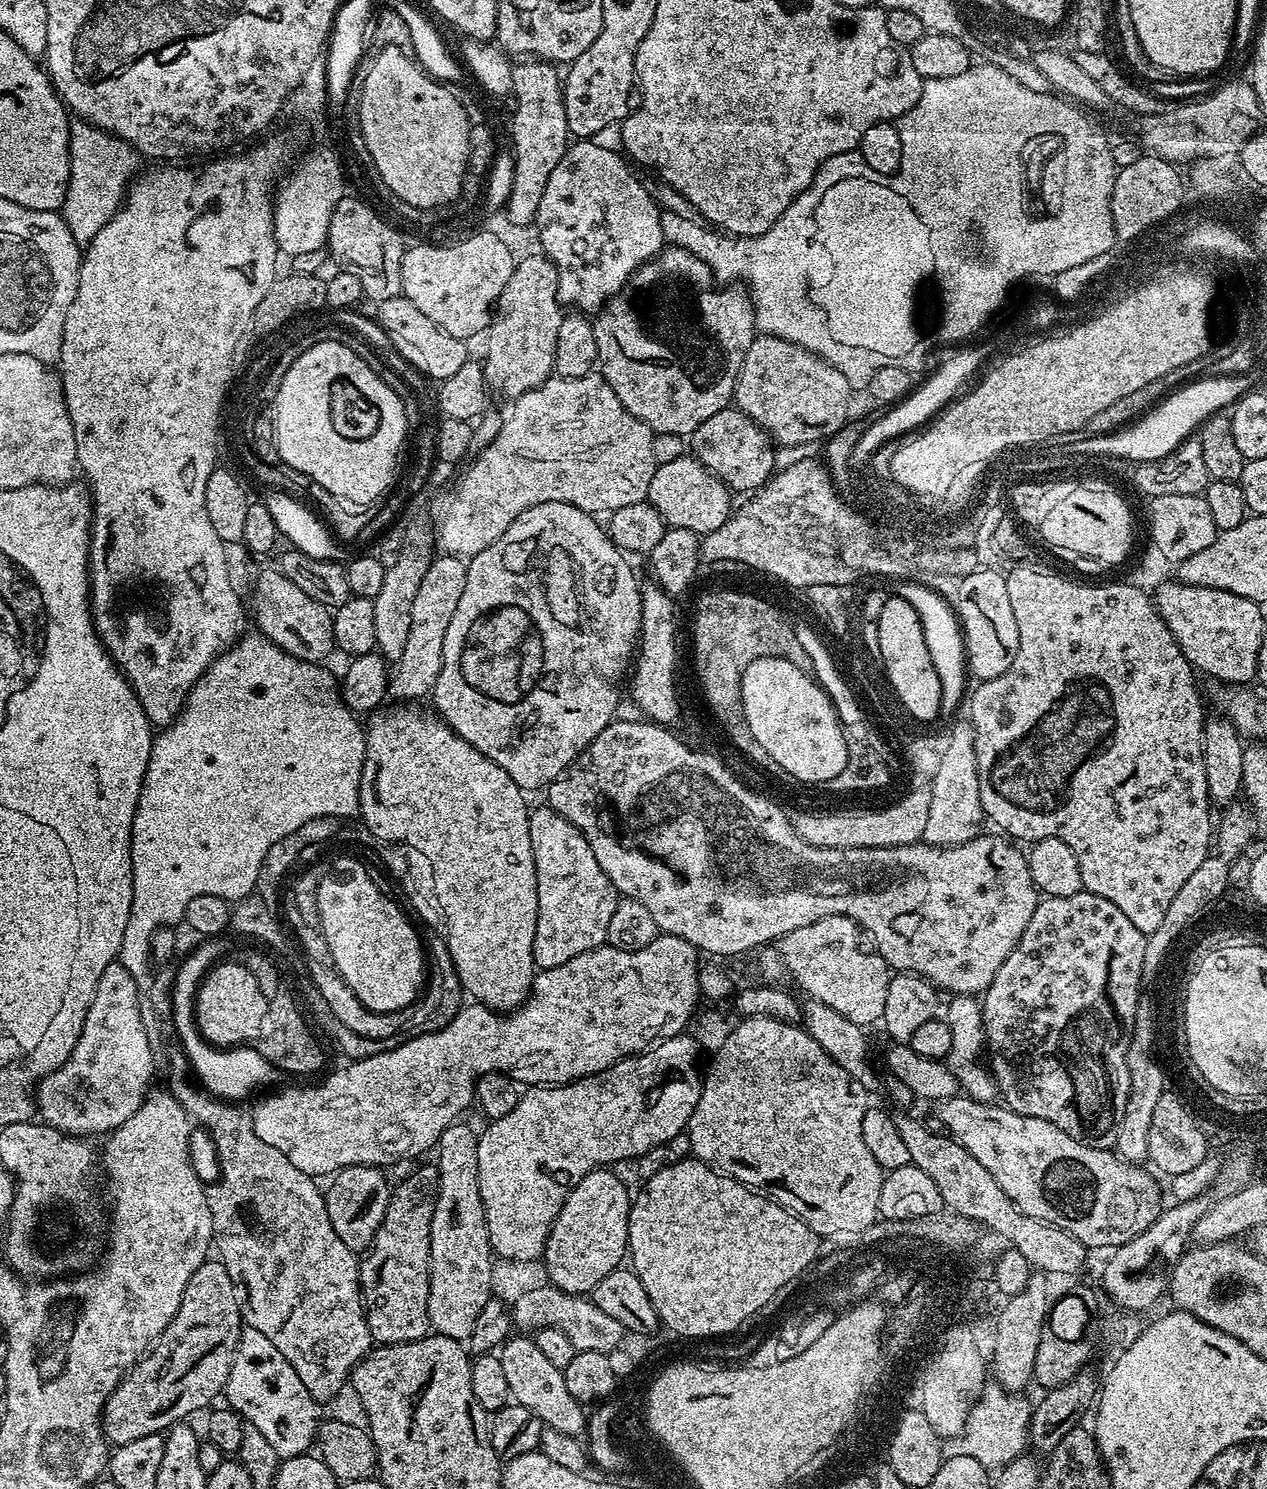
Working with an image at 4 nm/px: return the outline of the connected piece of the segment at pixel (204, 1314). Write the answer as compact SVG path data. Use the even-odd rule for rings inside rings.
M209 1258L205 1260L202 1266L198 1266L198 1270L194 1270L194 1274L190 1278L190 1282L186 1282L186 1290L182 1294L182 1302L178 1306L178 1310L174 1314L174 1318L166 1326L166 1330L160 1337L157 1338L156 1343L148 1349L147 1353L137 1360L136 1365L133 1366L132 1371L121 1380L120 1384L110 1394L110 1398L104 1403L104 1415L102 1423L104 1426L104 1434L108 1437L108 1443L112 1446L119 1446L126 1442L135 1442L137 1438L146 1438L155 1432L163 1433L170 1429L173 1424L179 1424L187 1421L195 1412L203 1413L209 1407L208 1403L218 1397L225 1391L227 1386L227 1379L230 1378L231 1364L234 1362L236 1347L239 1344L240 1331L242 1329L242 1300L238 1295L238 1285L230 1278L230 1274L226 1270L226 1266L219 1258Z

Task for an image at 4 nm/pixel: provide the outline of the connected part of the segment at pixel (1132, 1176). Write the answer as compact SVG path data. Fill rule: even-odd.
M963 1094L939 1101L934 1115L942 1122L948 1136L986 1166L994 1181L1025 1216L1038 1218L1074 1234L1089 1250L1119 1248L1148 1229L1163 1212L1162 1190L1151 1171L1148 1173L1141 1165L1120 1159L1111 1149L1088 1147L1045 1119L1020 1115L999 1103L973 1100Z

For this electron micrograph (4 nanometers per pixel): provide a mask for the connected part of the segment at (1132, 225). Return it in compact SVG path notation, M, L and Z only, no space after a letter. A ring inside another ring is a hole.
M1144 154L1138 162L1119 169L1112 191L1112 217L1116 234L1123 237L1143 236L1157 226L1175 217L1184 200L1184 184L1180 181L1181 169L1151 154Z

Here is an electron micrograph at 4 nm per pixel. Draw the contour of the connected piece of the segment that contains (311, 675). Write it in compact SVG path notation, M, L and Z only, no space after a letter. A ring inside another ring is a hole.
M245 634L221 654L198 678L198 682L190 690L184 708L179 716L163 730L155 733L150 750L150 762L146 770L144 785L138 798L138 806L132 823L132 873L134 874L134 902L130 906L130 922L126 922L126 934L122 938L118 963L126 966L141 994L148 994L152 988L152 939L157 928L179 925L184 918L186 902L190 898L199 898L202 894L214 894L229 902L239 902L256 892L258 870L262 870L262 862L270 850L270 846L281 844L287 836L292 836L306 822L317 820L323 816L345 818L361 811L360 783L364 773L366 758L365 725L359 724L357 713L349 708L342 695L341 685L324 669L323 663L311 664L305 660L294 658L286 650L282 650L263 634Z

